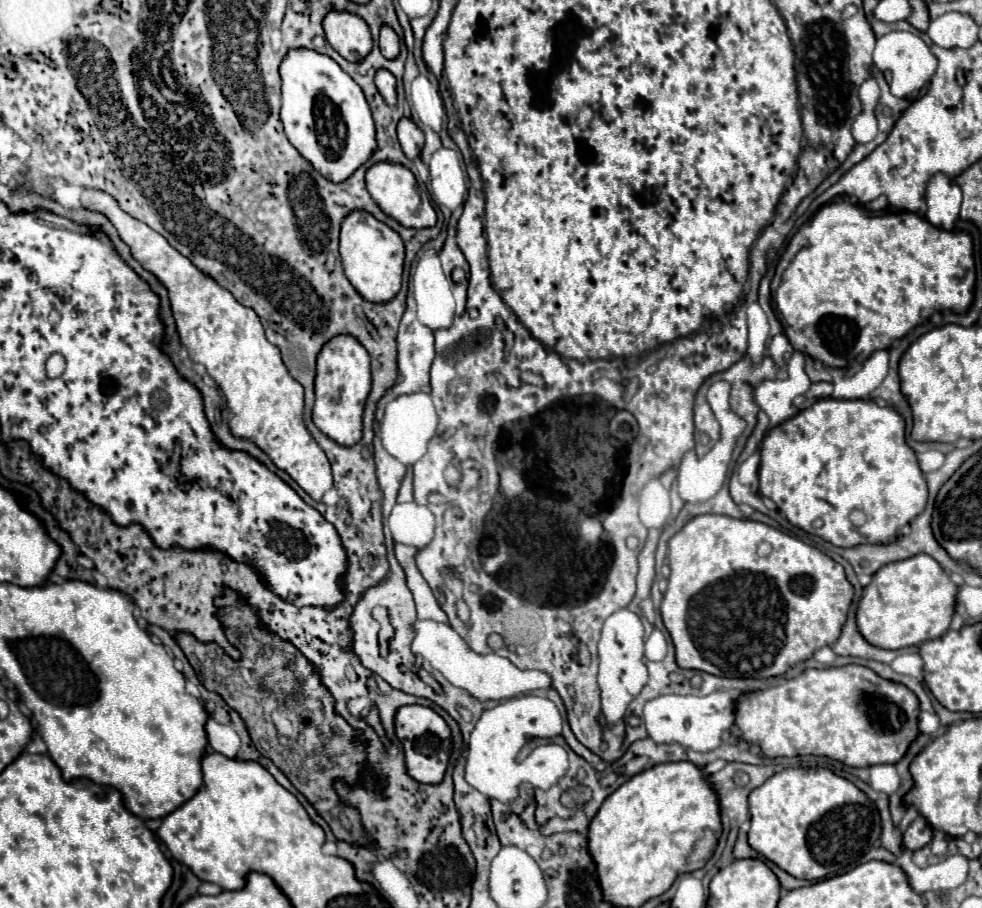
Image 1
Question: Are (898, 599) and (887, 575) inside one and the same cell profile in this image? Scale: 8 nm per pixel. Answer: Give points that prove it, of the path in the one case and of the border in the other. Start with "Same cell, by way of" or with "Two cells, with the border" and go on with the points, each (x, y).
Same cell, by way of (897, 587)

